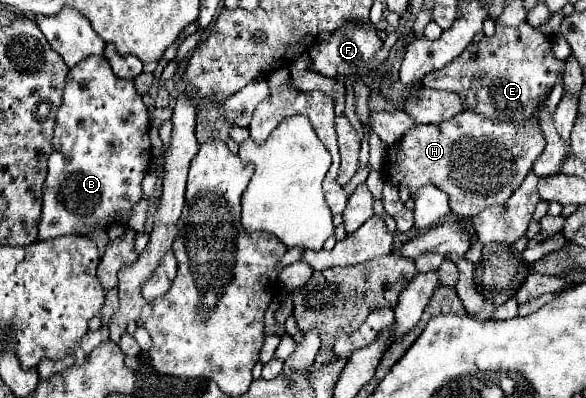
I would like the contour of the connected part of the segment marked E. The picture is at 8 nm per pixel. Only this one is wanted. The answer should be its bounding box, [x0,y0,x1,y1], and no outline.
[423,21,561,123]

